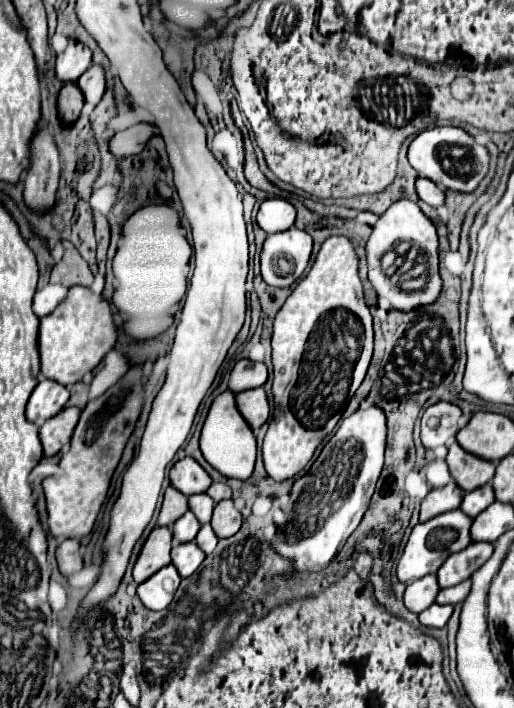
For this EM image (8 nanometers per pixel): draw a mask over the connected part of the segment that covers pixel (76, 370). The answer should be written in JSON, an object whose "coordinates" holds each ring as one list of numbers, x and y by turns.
{"coordinates":[[74,285,68,289,68,297,50,315,40,319,40,371,44,377,72,387,102,361,102,357,114,347,114,343,116,327,112,323,108,301,104,301,100,295,94,295,90,289,84,289,82,285]]}

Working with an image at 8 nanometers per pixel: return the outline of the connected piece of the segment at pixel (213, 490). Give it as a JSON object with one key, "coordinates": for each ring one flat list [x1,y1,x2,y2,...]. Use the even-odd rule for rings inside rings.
{"coordinates":[[212,483,210,485,210,489,206,491,216,503,218,501,222,501,222,499,230,499,232,497,232,491,230,491,230,487,228,485,224,485,224,483]]}

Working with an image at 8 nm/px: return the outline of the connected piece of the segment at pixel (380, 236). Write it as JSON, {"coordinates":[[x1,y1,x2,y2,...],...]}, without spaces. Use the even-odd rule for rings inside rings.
{"coordinates":[[400,199,380,215,378,223,372,229,372,235,366,241,366,261,368,261,368,279,378,293,380,309,400,309,410,311,438,299,442,281,438,275,438,235,432,221,418,209,414,201],[398,243,408,243,406,253,394,253,394,263,384,265,384,255,394,251]]}

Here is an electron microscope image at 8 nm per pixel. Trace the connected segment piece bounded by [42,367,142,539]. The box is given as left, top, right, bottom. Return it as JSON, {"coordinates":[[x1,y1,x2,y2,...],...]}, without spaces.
{"coordinates":[[132,367,122,377,122,383,118,381,104,395,100,395,98,399,86,405,72,433,70,445,62,453,62,459,58,463,60,473,46,477,42,481,46,511,48,511,48,527,56,539,84,537,92,531,98,511,106,499,112,473,120,461,124,445,140,415,140,407,142,407,140,377,142,377,142,367,138,369]]}

